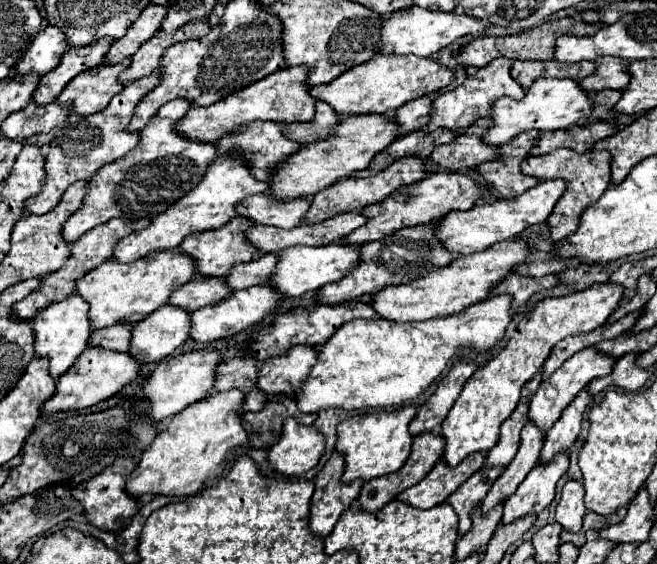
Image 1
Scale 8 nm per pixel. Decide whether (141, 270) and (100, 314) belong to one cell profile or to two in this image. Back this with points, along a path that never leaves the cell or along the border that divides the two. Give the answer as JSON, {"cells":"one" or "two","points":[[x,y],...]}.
{"cells":"one","points":[[99,311]]}

